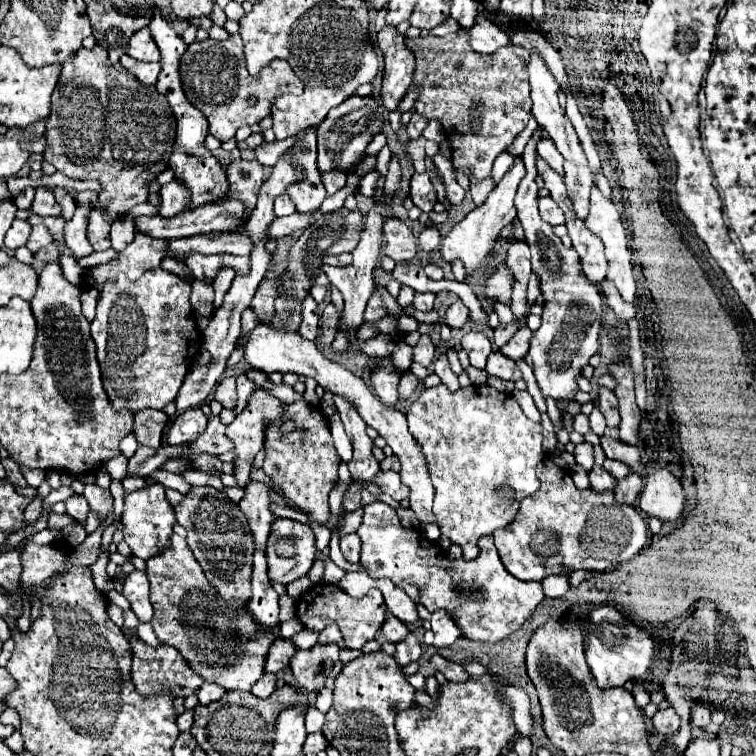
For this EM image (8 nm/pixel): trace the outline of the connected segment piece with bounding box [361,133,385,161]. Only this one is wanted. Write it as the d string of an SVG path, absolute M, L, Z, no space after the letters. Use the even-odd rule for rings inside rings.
M377 133L377 135L371 139L371 143L367 145L367 149L365 149L361 161L363 161L365 157L377 157L379 151L383 149L383 145L385 145L385 135L383 135L383 133Z

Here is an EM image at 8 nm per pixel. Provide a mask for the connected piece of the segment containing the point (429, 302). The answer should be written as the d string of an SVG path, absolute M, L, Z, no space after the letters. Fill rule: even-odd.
M415 293L413 305L415 305L417 311L431 311L433 309L433 301L435 301L433 293Z

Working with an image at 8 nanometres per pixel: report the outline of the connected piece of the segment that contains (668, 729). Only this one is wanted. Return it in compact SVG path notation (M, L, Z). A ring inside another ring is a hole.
M667 707L667 709L659 709L655 715L653 715L653 727L655 727L655 733L661 733L661 735L673 735L679 725L681 725L681 719L679 715L675 713L675 709Z

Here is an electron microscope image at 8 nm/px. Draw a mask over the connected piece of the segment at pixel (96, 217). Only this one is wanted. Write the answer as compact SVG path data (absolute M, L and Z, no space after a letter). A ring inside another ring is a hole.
M93 209L91 217L89 217L89 229L87 229L87 235L89 235L89 241L93 243L91 247L93 247L95 251L105 251L105 249L111 247L109 227L111 227L111 225L105 221L103 213L99 213L99 211Z

